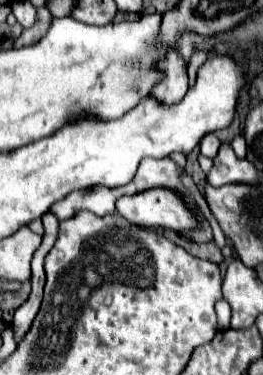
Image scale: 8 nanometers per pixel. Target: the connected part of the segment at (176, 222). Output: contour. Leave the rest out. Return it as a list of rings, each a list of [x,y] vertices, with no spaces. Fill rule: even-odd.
[[[149,189],[117,201],[117,213],[143,227],[163,227],[177,233],[201,229],[201,221],[173,189]]]

